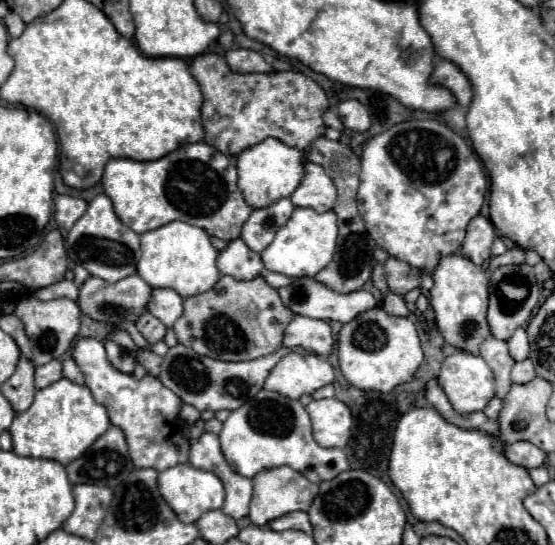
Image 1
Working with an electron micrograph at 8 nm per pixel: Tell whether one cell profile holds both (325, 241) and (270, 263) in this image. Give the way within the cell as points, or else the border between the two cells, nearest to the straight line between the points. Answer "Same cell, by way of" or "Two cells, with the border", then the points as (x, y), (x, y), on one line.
Same cell, by way of (298, 255)

